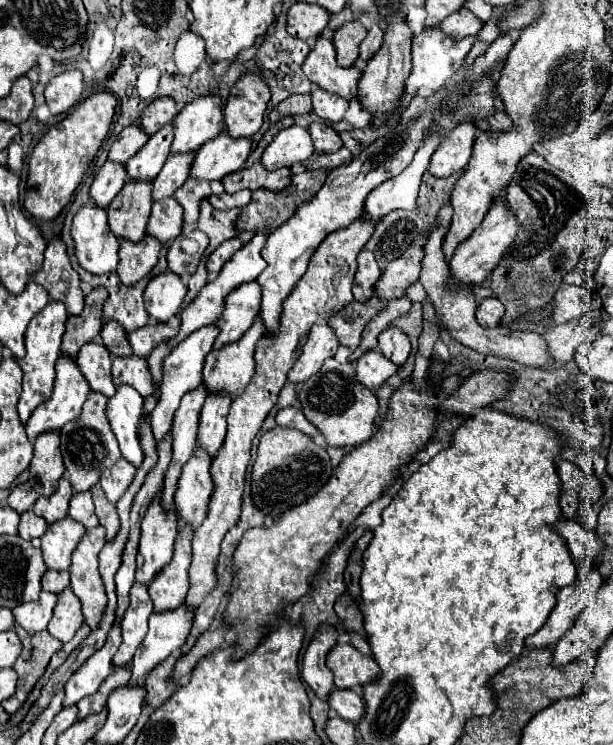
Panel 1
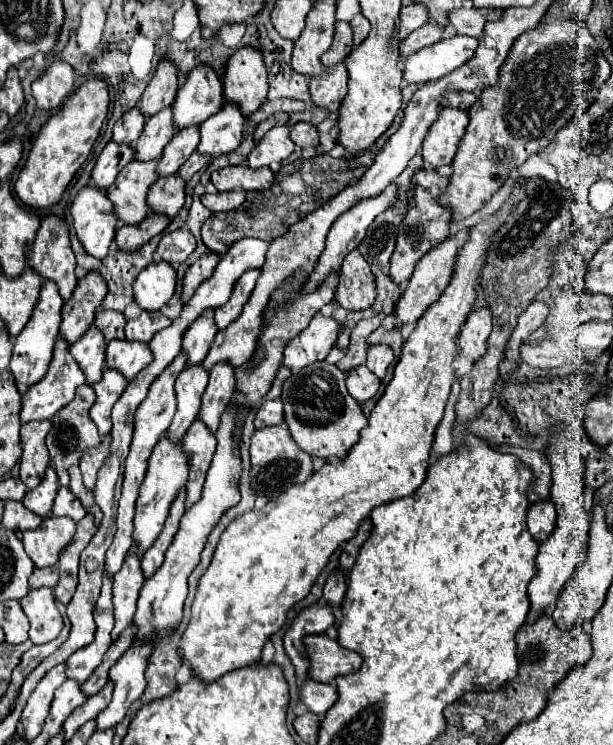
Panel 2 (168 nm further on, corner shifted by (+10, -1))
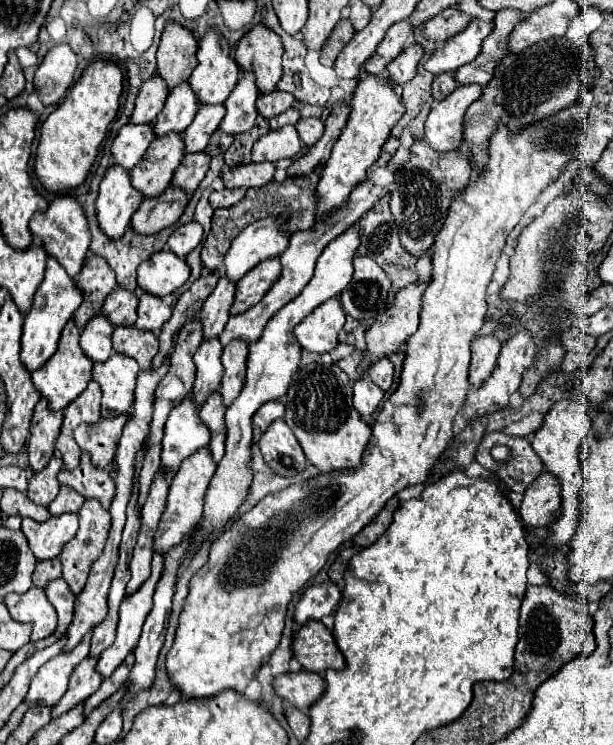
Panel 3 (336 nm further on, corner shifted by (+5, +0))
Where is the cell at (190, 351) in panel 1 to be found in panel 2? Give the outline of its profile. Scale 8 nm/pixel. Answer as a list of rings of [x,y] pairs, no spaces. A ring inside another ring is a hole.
[[[206,310],[196,318],[194,324],[190,324],[182,338],[182,354],[186,354],[188,358],[186,366],[196,366],[206,358],[216,332],[218,328],[214,324],[214,310]]]

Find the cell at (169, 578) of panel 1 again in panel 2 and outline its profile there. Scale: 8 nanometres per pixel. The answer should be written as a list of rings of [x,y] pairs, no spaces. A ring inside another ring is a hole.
[[[184,490],[178,494],[178,498],[174,500],[174,506],[170,508],[170,514],[166,518],[166,526],[162,530],[162,534],[156,538],[154,546],[142,556],[142,572],[144,572],[144,578],[150,578],[150,574],[154,574],[154,570],[158,570],[158,566],[162,566],[164,562],[164,554],[168,550],[168,546],[172,544],[172,538],[178,530],[178,522],[184,514]]]

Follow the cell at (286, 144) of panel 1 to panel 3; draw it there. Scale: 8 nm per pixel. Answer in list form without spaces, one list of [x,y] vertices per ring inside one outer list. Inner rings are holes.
[[[293,125],[281,127],[277,131],[269,131],[267,135],[259,137],[251,151],[251,161],[279,161],[279,159],[291,159],[299,153],[301,139],[297,135],[297,129]]]

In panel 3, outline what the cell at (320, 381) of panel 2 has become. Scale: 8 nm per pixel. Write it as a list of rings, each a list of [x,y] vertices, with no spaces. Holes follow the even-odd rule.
[[[309,363],[295,373],[289,385],[285,403],[287,411],[283,419],[293,429],[309,463],[313,463],[321,473],[329,473],[361,463],[361,455],[365,453],[367,441],[371,437],[371,427],[363,423],[361,417],[373,415],[381,399],[383,391],[369,377],[357,379],[351,391],[349,377],[335,363]]]

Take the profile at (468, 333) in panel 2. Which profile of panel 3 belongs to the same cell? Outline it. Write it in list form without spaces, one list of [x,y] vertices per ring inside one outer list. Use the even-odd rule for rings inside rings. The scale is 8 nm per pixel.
[[[493,335],[475,337],[471,343],[471,367],[469,367],[469,383],[473,389],[479,389],[487,377],[497,367],[497,357],[501,351],[501,341]]]

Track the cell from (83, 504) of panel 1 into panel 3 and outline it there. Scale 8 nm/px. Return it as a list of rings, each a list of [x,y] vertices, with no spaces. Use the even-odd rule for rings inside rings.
[[[61,487],[59,495],[53,499],[53,503],[47,507],[51,515],[63,515],[63,513],[77,513],[79,507],[83,505],[83,497],[75,493],[71,487]]]

